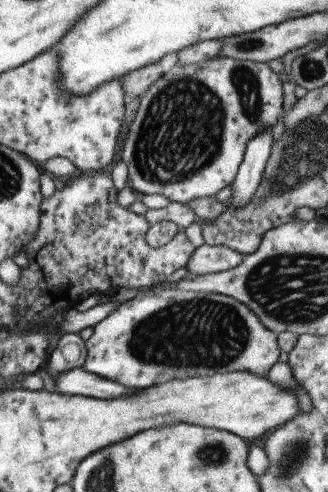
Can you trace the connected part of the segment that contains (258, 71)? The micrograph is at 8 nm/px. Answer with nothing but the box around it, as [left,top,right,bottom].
[120,56,282,204]

